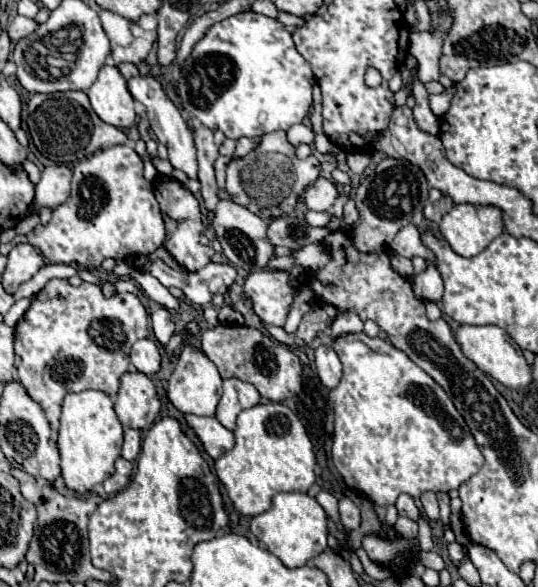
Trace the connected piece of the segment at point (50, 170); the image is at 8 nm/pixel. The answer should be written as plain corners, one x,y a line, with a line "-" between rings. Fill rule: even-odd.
66,165
44,167
42,179
36,185
36,207
58,207
70,195
72,171

